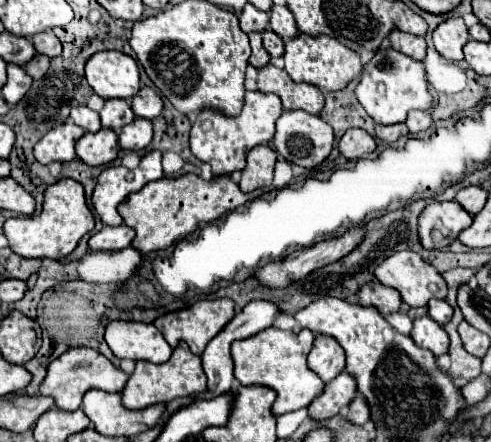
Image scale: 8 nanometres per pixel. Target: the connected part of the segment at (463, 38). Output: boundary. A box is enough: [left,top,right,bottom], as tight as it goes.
[432,16,470,60]

